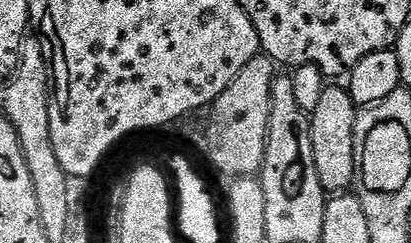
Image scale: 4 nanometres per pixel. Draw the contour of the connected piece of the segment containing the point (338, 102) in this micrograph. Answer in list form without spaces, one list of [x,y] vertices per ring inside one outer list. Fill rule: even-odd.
[[[326,85],[319,99],[318,106],[311,113],[311,152],[315,152],[315,172],[319,172],[319,184],[325,189],[326,195],[344,194],[357,181],[357,161],[355,160],[355,124],[359,107],[353,103],[348,89],[344,85]]]

